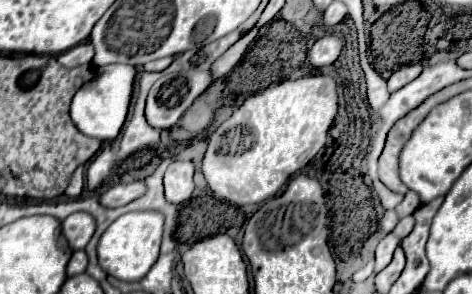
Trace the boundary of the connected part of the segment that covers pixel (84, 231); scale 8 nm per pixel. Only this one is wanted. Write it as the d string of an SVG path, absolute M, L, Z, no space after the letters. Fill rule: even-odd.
M74 212L62 222L62 234L72 250L82 250L96 230L96 220L88 212Z

